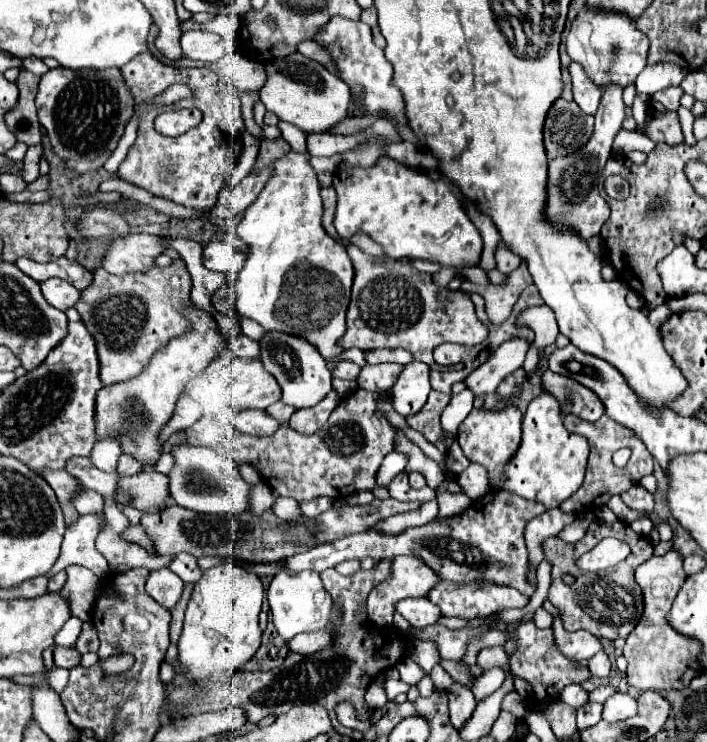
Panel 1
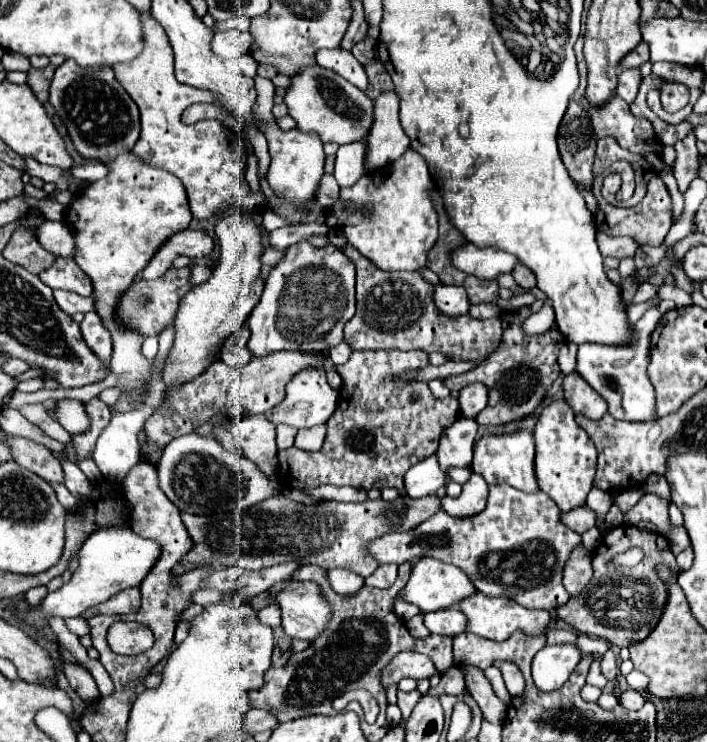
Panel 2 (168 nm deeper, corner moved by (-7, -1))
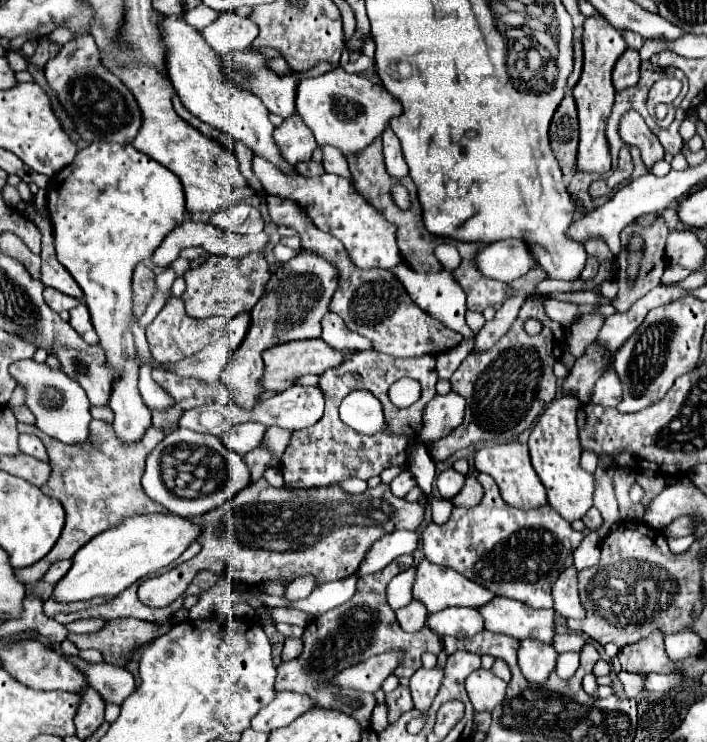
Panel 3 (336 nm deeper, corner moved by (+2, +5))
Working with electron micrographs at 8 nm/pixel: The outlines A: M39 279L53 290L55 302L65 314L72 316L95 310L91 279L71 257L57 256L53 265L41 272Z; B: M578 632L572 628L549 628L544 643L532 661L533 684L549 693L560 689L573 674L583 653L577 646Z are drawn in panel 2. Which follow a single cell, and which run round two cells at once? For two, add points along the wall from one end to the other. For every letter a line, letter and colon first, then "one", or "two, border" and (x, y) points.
A: two, border (53, 290), (70, 290), (83, 296), (91, 297)
B: two, border (544, 643), (560, 643), (575, 644)

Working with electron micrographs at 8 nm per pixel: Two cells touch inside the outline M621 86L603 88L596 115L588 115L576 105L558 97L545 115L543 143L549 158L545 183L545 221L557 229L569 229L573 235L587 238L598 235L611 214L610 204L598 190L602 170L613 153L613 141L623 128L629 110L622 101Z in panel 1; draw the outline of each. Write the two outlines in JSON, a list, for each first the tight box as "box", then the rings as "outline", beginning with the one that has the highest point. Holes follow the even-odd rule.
[{"box":[545,86,629,238],"outline":[[[608,86],[603,88],[601,102],[595,117],[595,126],[588,142],[585,142],[576,153],[559,156],[548,161],[548,175],[545,183],[545,221],[557,229],[569,229],[573,235],[587,238],[598,235],[602,225],[611,214],[610,204],[598,190],[602,170],[604,170],[608,157],[613,153],[613,141],[616,134],[623,128],[625,117],[629,110],[622,101],[621,86]]]},{"box":[543,97,595,159],"outline":[[[558,97],[545,115],[543,143],[547,157],[554,159],[576,153],[591,138],[594,126],[595,117],[593,115],[583,112],[576,102],[569,102]]]}]

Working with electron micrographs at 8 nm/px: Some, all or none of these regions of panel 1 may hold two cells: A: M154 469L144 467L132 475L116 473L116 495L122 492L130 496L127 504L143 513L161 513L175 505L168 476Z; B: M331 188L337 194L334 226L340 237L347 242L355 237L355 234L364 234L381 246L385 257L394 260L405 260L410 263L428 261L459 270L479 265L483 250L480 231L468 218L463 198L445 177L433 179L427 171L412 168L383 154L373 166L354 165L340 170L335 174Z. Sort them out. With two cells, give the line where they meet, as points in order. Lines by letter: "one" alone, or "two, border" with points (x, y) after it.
A: one
B: one

